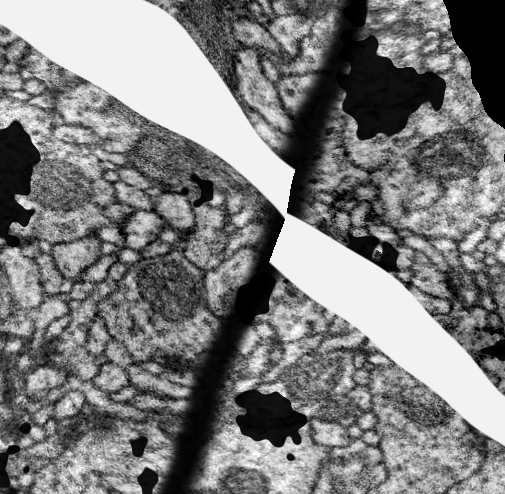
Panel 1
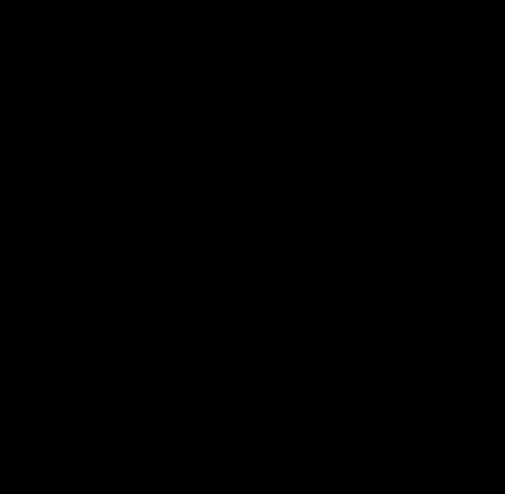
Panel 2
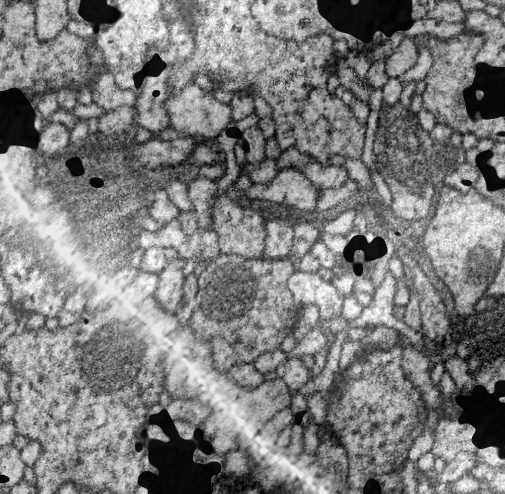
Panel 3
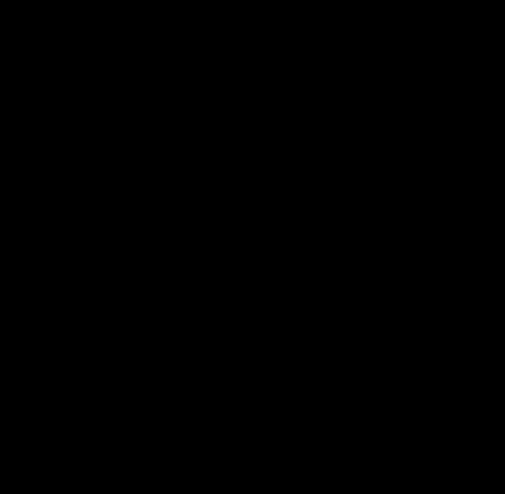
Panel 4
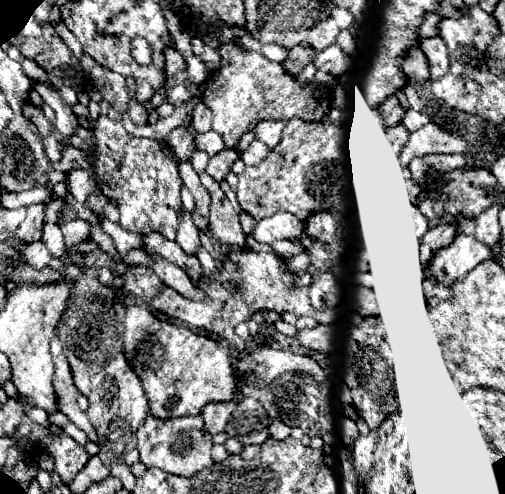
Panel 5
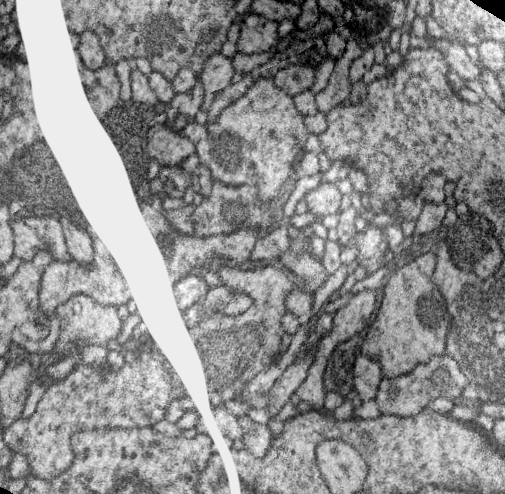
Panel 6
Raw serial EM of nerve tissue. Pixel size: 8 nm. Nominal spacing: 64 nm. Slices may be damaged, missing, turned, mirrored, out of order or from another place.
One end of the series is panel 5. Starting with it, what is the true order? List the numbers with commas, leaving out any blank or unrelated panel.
5, 3, 1, 6

